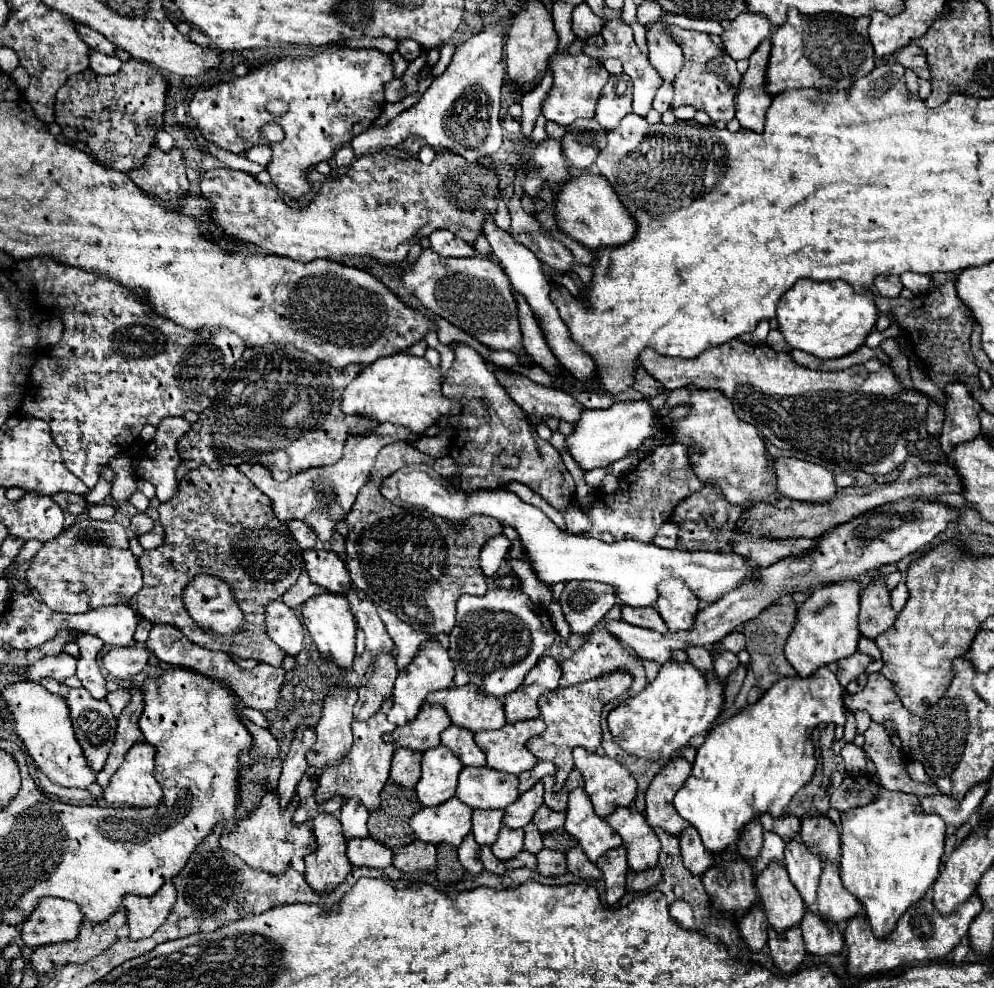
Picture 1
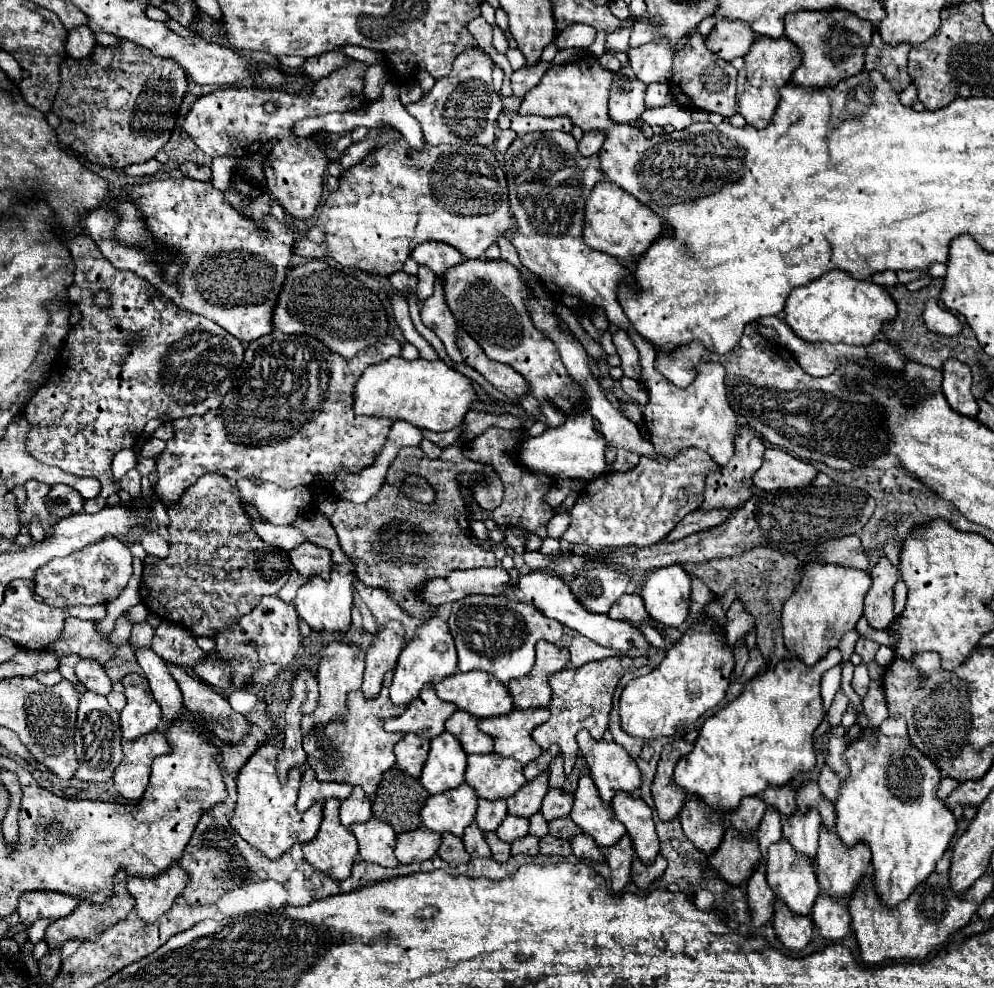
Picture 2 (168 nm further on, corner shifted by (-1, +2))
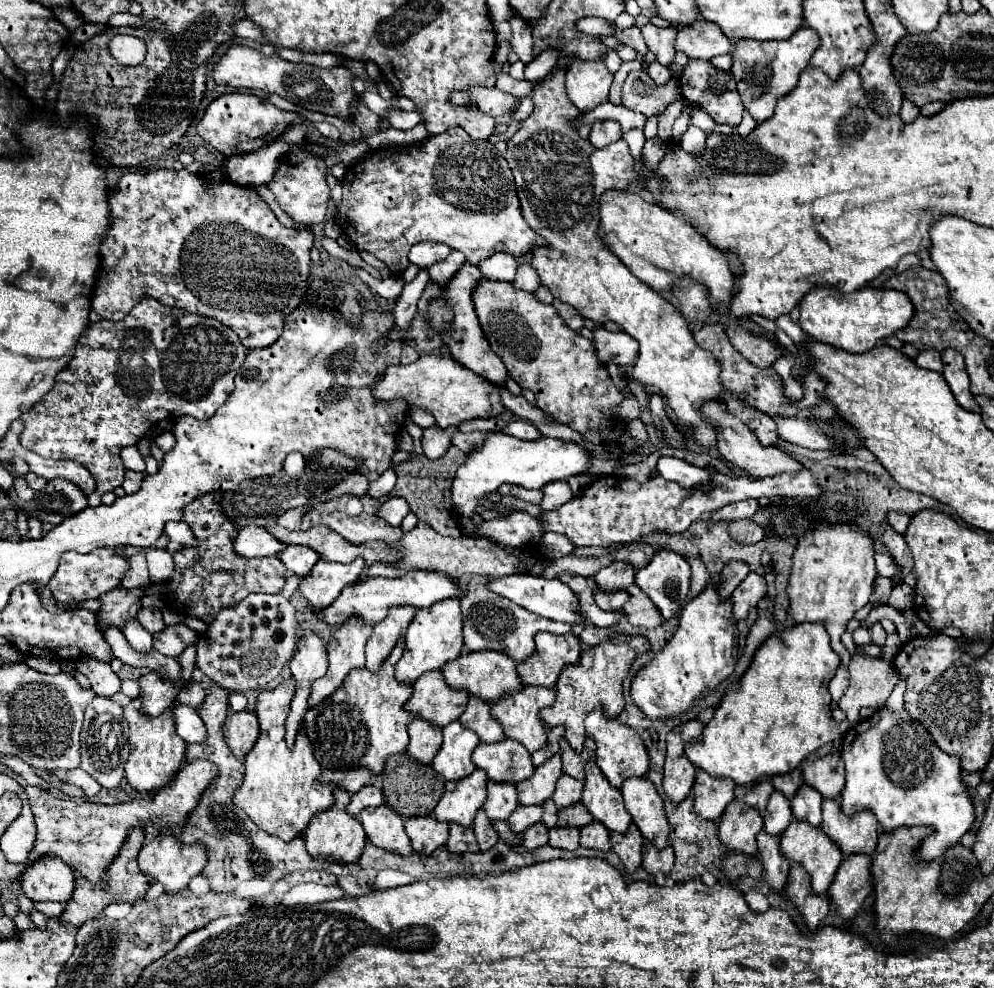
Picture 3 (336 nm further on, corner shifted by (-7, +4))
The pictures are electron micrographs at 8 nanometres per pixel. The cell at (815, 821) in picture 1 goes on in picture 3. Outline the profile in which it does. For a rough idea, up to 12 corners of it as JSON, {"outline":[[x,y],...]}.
{"outline":[[839,753],[809,757],[803,779],[825,799],[839,799],[845,769]]}

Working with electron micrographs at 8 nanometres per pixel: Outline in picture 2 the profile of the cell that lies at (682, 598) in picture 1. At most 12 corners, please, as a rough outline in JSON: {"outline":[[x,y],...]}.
{"outline":[[681,565],[651,571],[641,587],[649,615],[679,627],[691,579]]}

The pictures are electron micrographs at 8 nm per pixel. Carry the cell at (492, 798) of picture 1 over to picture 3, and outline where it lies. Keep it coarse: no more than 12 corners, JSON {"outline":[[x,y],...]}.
{"outline":[[513,739],[479,743],[473,763],[491,781],[533,775],[531,753]]}

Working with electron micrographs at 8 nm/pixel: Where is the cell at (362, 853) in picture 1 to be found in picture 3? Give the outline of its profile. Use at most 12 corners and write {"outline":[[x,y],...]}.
{"outline":[[383,803],[357,819],[367,839],[401,855],[413,851],[403,819]]}

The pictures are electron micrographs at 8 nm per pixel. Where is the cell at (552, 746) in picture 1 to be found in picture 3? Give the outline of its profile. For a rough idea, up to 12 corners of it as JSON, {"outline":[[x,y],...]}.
{"outline":[[627,637],[587,649],[561,671],[547,729],[565,725],[575,753],[583,719],[605,707],[619,717],[623,679],[637,651]]}

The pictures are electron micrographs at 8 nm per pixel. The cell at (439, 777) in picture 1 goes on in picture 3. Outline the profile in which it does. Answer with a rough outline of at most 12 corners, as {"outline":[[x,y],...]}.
{"outline":[[459,721],[443,727],[433,769],[447,781],[475,771],[477,733]]}

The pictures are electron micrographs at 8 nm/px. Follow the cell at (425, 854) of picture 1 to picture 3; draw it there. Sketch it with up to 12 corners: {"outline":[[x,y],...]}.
{"outline":[[411,817],[405,831],[417,853],[447,843],[447,823]]}

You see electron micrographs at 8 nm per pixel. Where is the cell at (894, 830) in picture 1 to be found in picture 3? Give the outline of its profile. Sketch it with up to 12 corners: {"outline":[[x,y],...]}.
{"outline":[[907,711],[843,737],[841,809],[929,825],[931,861],[973,825],[957,755]]}

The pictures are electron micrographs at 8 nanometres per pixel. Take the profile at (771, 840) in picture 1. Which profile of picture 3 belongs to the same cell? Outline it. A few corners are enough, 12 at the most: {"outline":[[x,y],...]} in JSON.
{"outline":[[781,793],[769,797],[765,831],[781,835],[791,823],[791,803]]}

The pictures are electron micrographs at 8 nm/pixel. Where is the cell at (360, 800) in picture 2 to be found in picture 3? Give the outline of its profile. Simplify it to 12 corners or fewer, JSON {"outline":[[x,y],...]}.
{"outline":[[367,785],[351,795],[347,813],[357,817],[365,807],[383,803],[383,791]]}

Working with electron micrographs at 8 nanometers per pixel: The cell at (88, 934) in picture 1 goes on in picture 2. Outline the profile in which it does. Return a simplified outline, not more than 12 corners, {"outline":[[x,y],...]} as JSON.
{"outline":[[127,875],[115,877],[109,903],[81,901],[45,931],[51,951],[69,939],[91,939],[123,921],[135,901]]}

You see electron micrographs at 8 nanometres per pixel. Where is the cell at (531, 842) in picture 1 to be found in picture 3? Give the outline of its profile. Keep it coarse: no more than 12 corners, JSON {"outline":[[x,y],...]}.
{"outline":[[553,799],[543,803],[543,821],[549,829],[557,825]]}

